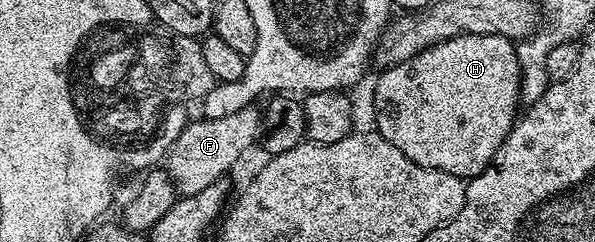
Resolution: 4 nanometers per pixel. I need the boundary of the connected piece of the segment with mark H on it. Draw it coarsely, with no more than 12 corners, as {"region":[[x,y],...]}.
{"region":[[453,36],[384,67],[374,127],[481,174],[521,108],[515,44]]}

